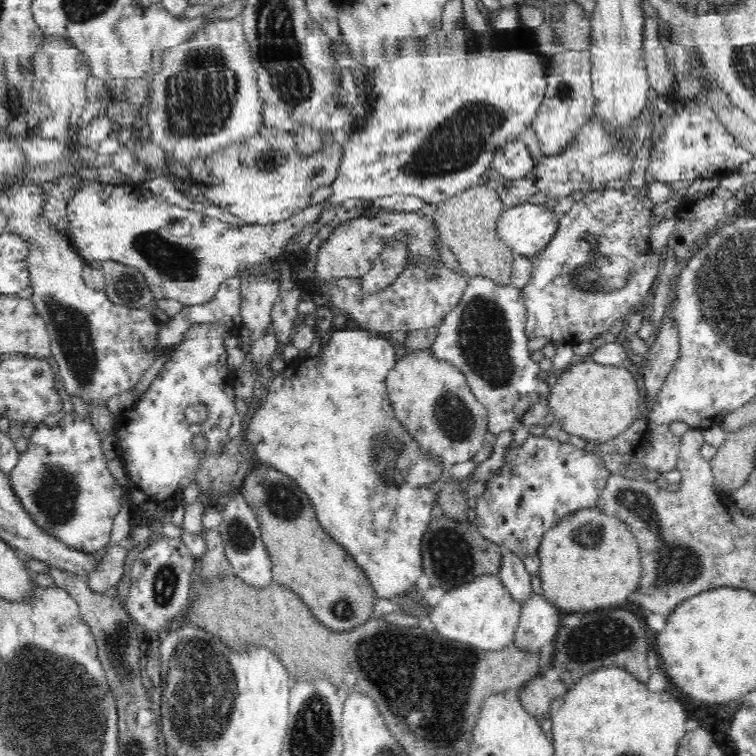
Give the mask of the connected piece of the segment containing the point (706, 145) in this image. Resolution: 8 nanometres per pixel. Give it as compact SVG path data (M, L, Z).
M707 95L698 100L676 100L676 112L672 118L662 118L662 134L652 142L650 161L645 173L649 182L660 181L676 185L680 180L694 181L696 178L714 178L736 173L739 166L754 157L727 131L719 115L707 102Z

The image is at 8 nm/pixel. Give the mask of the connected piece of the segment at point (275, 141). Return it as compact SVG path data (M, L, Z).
M267 123L240 141L188 159L183 166L190 170L191 177L182 181L204 195L204 204L226 209L248 225L276 224L300 214L308 208L315 190L337 179L344 155L344 146L336 143L324 144L312 155L304 155L292 131L278 130Z

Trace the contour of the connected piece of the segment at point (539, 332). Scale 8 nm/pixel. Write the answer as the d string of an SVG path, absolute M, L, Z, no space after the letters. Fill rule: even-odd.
M608 188L584 191L583 198L575 201L568 213L559 216L557 231L548 246L545 246L537 254L532 276L528 284L521 289L527 310L526 330L529 338L533 339L542 336L553 344L555 344L555 341L563 341L565 344L573 346L580 344L580 342L587 342L592 338L597 338L603 332L608 332L614 326L616 320L620 320L620 318L628 320L628 316L632 313L641 312L642 302L646 300L646 296L648 296L648 292L650 292L650 288L652 288L652 284L654 284L654 280L658 276L658 270L660 270L660 252L655 250L654 246L651 246L651 232L654 231L654 228L650 226L650 220L652 220L652 208L645 208L641 204L641 195L634 191Z

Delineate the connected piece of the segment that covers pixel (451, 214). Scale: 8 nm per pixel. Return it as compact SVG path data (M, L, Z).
M475 185L447 201L437 203L433 219L438 238L452 250L469 279L486 277L496 285L511 284L514 252L497 233L497 222L503 211L499 194L484 185Z

